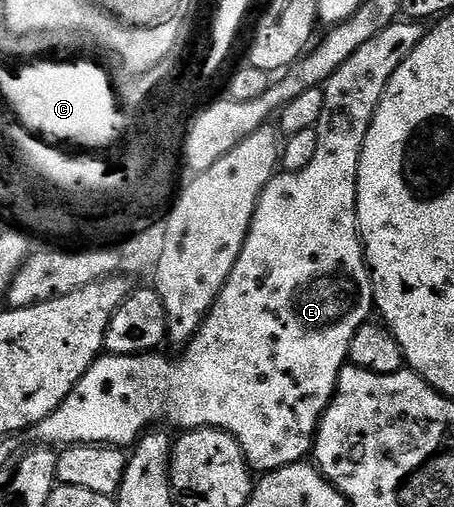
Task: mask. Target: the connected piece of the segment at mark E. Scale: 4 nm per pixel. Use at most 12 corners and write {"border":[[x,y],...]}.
{"border":[[420,45],[324,84],[316,157],[258,198],[179,359],[103,353],[32,428],[130,449],[162,422],[301,463],[375,314],[360,153]]}

